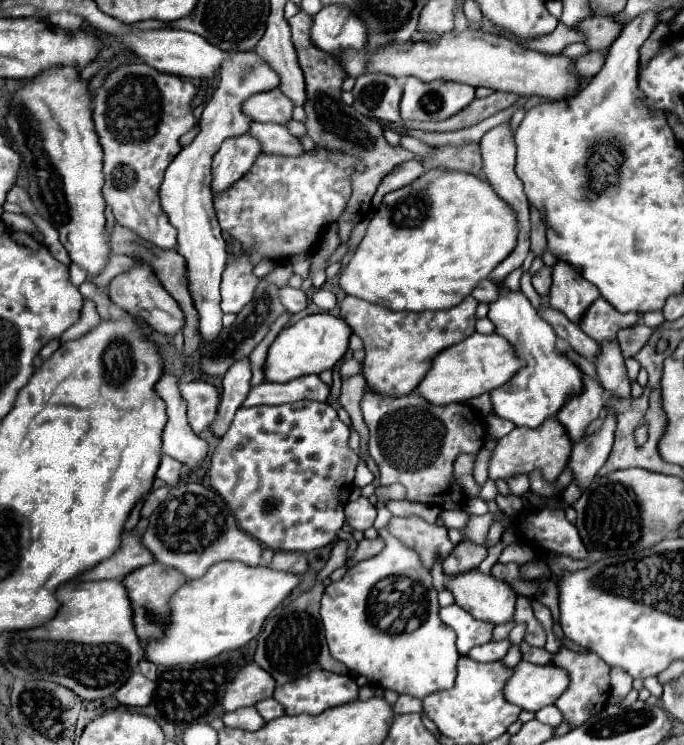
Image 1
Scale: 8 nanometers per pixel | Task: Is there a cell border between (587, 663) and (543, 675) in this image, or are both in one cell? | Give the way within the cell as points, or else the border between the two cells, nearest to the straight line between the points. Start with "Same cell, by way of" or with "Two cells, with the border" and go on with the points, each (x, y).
Two cells, with the border (549, 663), (563, 668), (569, 676), (568, 688), (556, 700), (555, 705)

